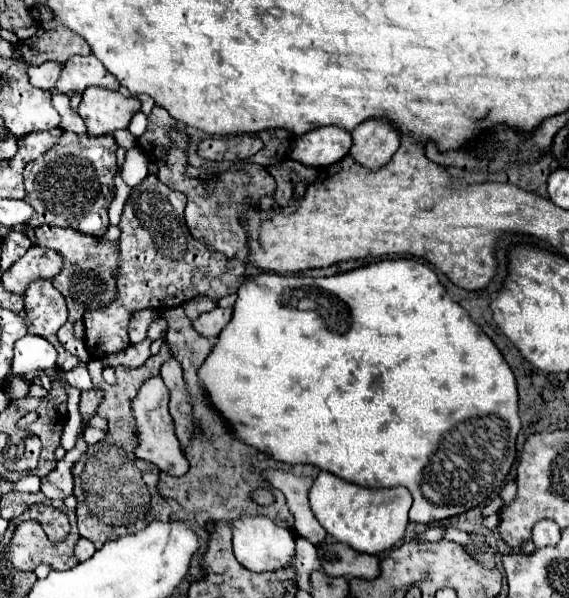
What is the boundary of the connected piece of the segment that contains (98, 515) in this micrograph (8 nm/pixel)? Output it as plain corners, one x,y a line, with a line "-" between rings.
163,344
157,356
151,356
143,366
139,368
127,368
117,366
117,384
109,386
101,378
101,360
93,360
87,364
87,370
91,374
93,386
105,392
103,402
97,408
97,414
107,420
109,428
101,442
87,448
87,452
81,456
79,462
73,466
73,478
75,478
75,498
77,498
77,524
83,538
91,540
97,548
101,548
107,540
115,540
119,536
131,534
147,524
147,512
149,512
149,490
143,484
143,474
135,466
135,448
139,446
139,438
135,432
135,418
131,410
131,402
139,392
139,386
147,380
159,374
159,368
163,362
171,358
169,348

